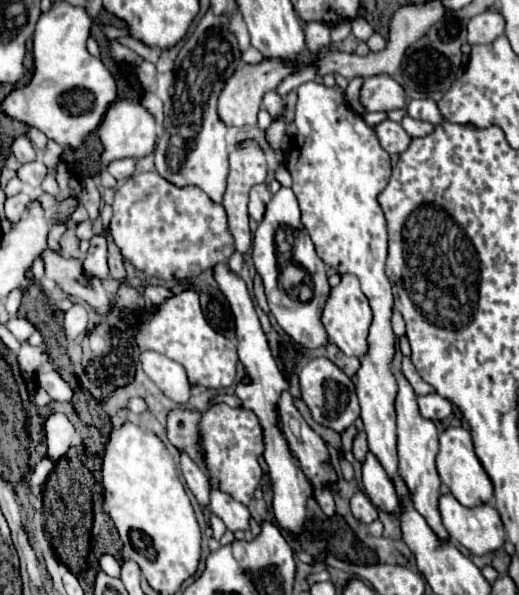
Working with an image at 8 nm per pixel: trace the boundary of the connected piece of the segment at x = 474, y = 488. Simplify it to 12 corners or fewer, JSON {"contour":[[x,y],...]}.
{"contour":[[441,432],[437,472],[463,506],[491,502],[471,432]]}

